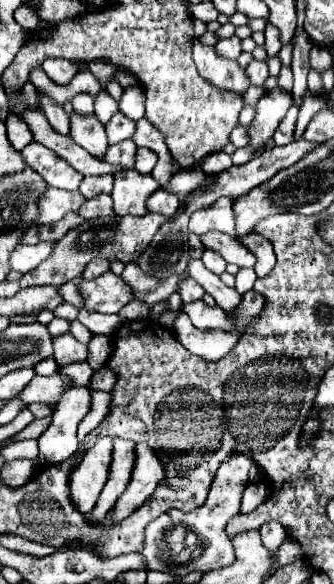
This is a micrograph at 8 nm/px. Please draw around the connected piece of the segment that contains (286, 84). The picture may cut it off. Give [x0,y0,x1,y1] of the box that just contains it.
[278,66,293,92]

